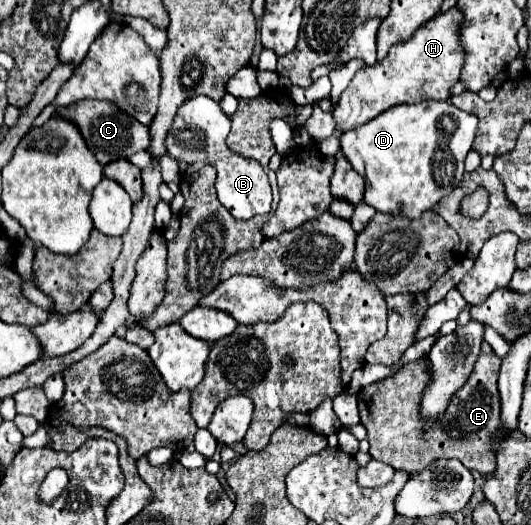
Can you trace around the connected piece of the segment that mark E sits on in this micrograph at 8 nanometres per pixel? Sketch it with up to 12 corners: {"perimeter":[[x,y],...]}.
{"perimeter":[[485,341],[437,421],[425,359],[357,393],[371,457],[493,473],[501,359]]}

